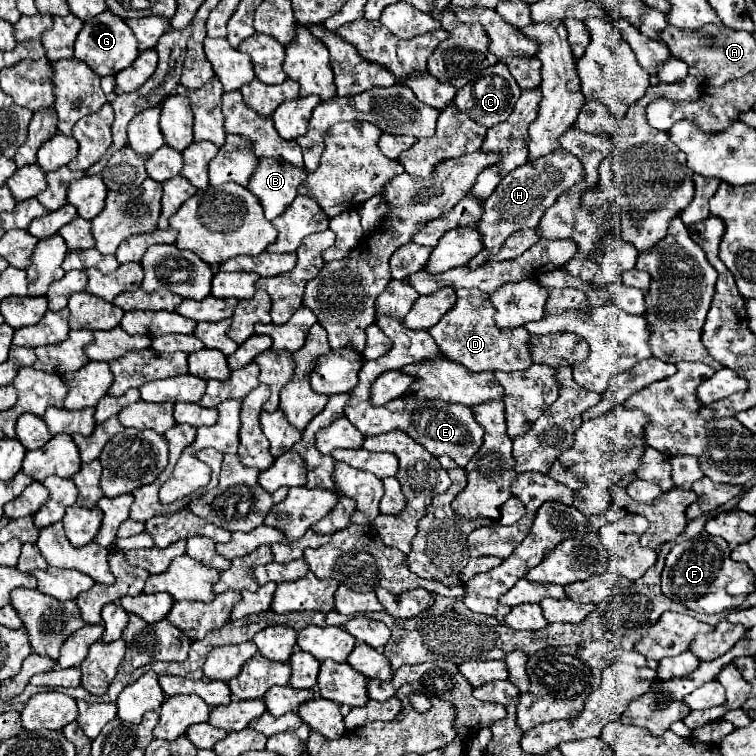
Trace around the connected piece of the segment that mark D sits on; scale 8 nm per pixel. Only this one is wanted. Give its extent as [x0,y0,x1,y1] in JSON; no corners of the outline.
[429,289,531,371]

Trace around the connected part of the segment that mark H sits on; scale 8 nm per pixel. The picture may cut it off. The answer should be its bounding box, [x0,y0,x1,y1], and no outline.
[477,149,585,257]

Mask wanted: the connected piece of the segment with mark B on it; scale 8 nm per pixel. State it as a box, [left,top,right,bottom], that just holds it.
[247,157,307,221]

